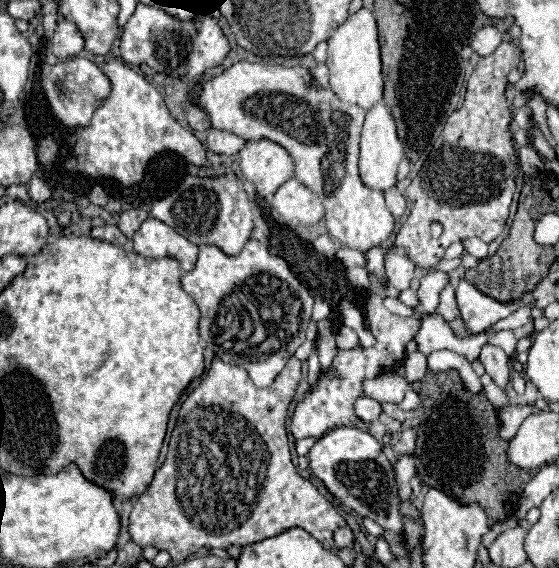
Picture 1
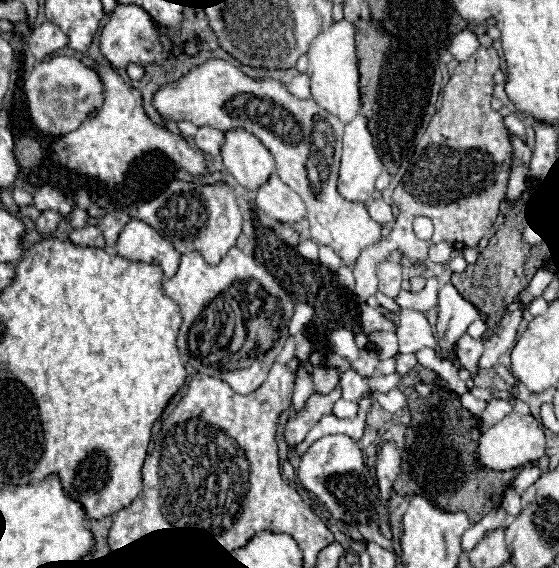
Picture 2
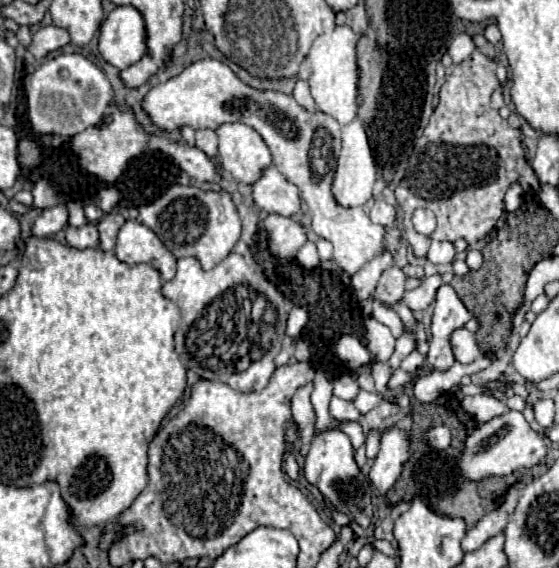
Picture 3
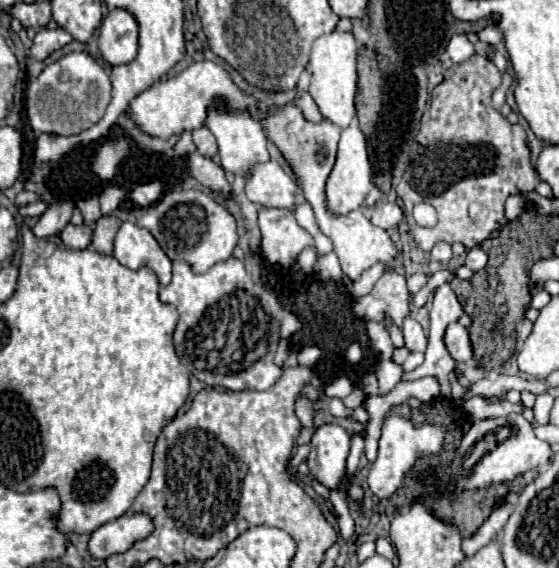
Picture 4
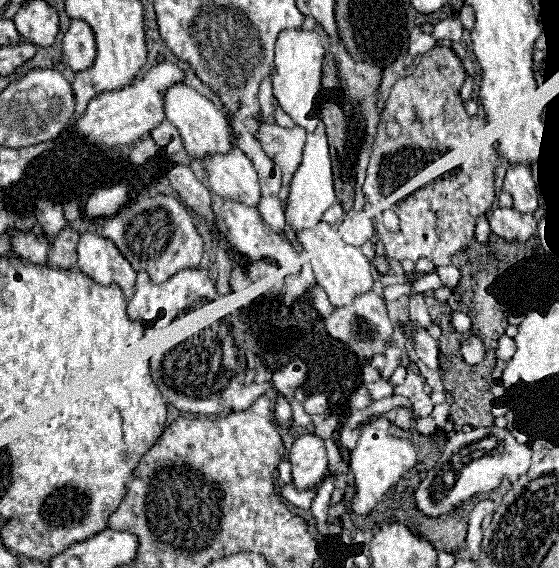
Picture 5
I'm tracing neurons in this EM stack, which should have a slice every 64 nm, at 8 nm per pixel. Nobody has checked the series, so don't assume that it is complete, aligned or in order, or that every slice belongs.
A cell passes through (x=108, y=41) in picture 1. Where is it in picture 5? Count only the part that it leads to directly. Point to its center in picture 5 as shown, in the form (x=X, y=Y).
(x=38, y=24)

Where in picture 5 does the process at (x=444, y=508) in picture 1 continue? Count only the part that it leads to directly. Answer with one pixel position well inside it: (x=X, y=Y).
(x=404, y=565)

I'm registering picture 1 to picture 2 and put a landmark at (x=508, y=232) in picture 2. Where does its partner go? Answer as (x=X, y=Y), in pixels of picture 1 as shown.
(x=521, y=230)

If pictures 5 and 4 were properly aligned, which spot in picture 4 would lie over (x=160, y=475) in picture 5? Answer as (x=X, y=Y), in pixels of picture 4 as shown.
(x=182, y=452)

